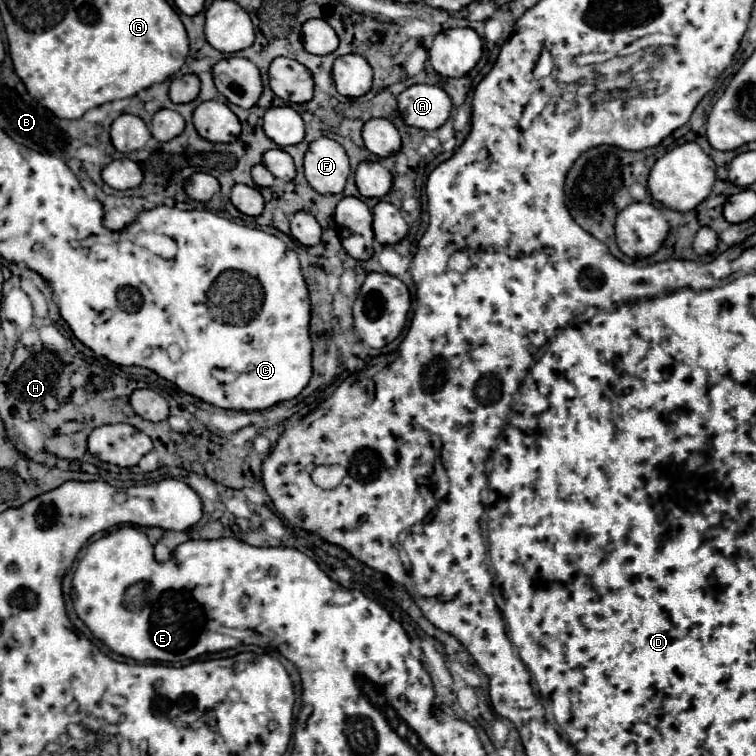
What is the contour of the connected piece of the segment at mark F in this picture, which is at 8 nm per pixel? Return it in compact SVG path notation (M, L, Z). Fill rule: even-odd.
M315 139L305 153L305 179L317 193L341 193L349 175L349 159L345 149L329 139Z

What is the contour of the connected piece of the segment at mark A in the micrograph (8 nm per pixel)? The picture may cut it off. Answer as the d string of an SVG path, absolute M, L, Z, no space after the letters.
M411 85L397 97L397 101L403 121L427 131L441 127L451 113L449 95L437 85Z

